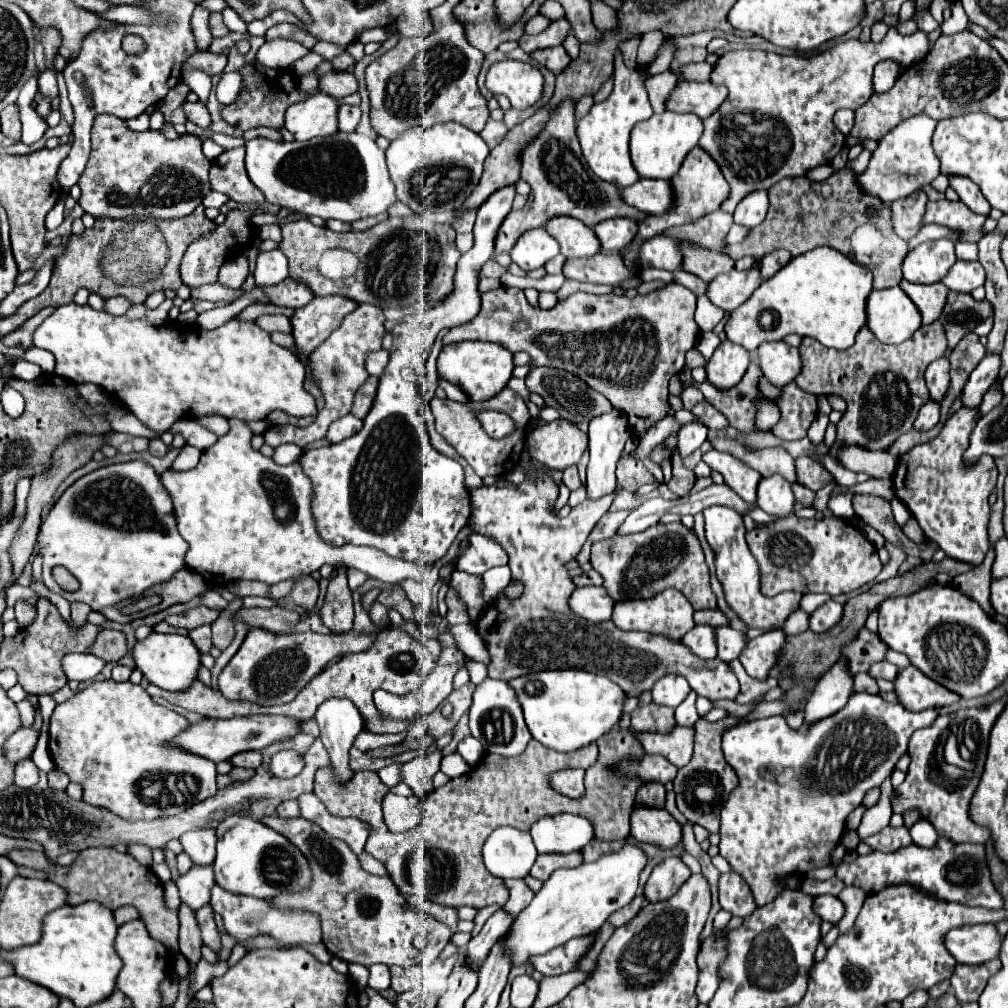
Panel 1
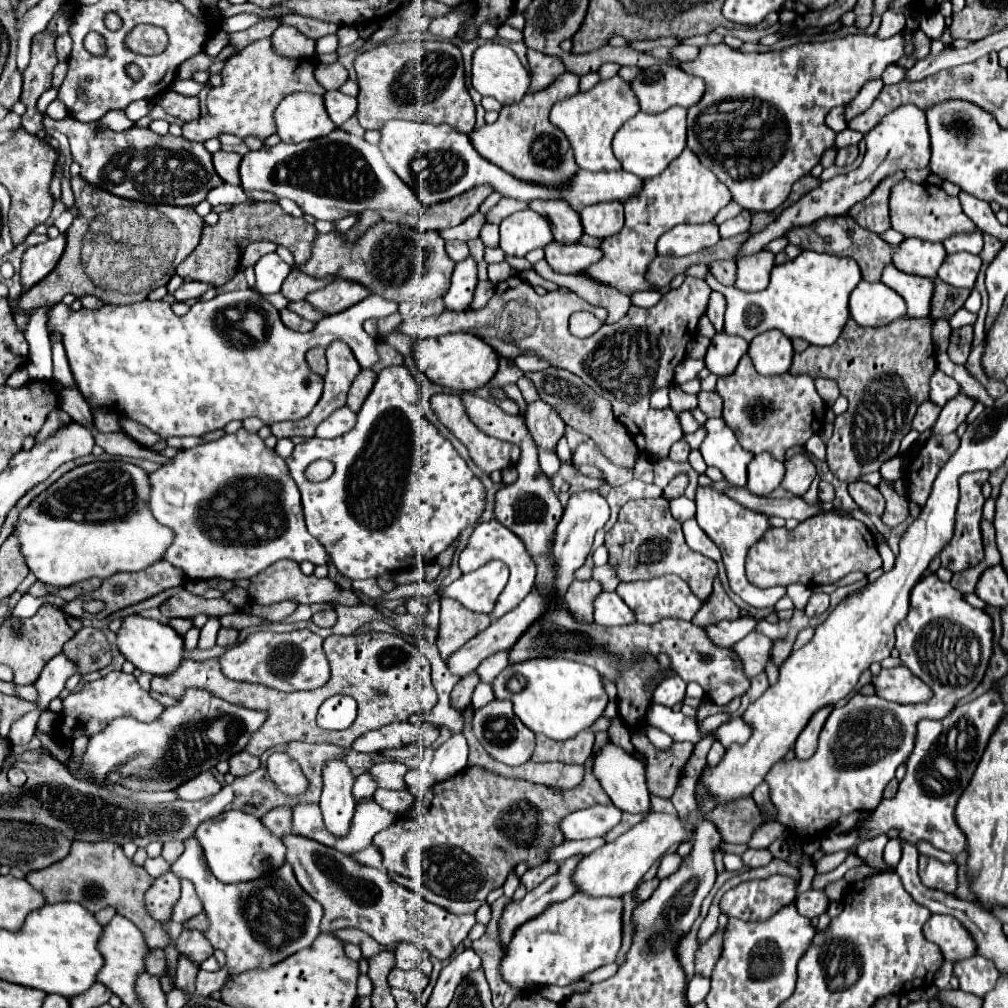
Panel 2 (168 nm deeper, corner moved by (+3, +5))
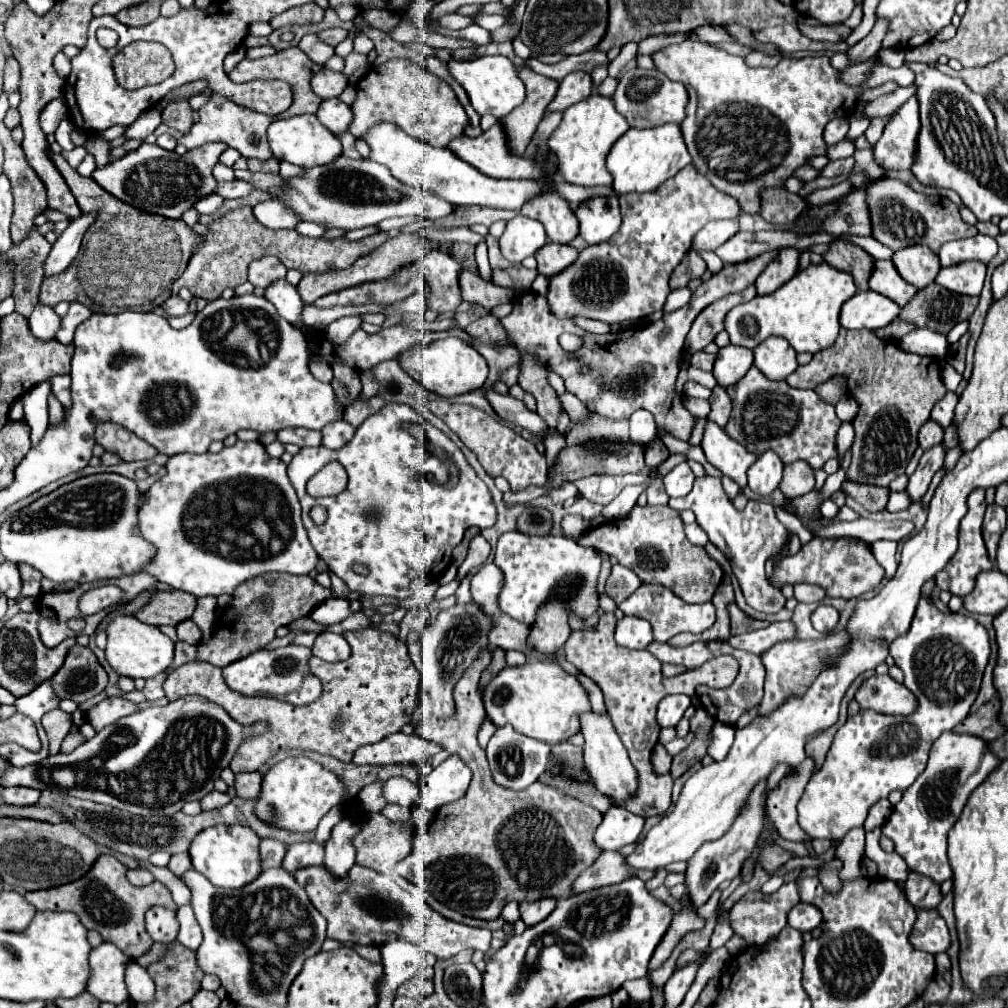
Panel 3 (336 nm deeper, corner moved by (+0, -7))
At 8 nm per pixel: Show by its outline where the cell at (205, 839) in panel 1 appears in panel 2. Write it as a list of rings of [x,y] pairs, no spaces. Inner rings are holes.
[[[192,835],[184,839],[184,853],[172,865],[172,871],[180,879],[190,879],[194,883],[210,919],[210,927],[204,931],[204,935],[214,949],[222,949],[226,953],[226,965],[230,973],[242,973],[254,967],[270,967],[288,955],[310,947],[320,935],[322,907],[310,895],[306,895],[304,889],[300,889],[288,863],[272,873],[270,879],[264,877],[240,885],[224,885],[212,875],[212,871],[208,871],[200,843],[196,843]]]

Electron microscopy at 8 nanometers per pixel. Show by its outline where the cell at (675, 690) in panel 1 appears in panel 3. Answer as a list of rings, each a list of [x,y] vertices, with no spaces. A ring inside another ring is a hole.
[[[667,695],[657,707],[659,727],[675,727],[689,705],[691,699],[687,695]]]

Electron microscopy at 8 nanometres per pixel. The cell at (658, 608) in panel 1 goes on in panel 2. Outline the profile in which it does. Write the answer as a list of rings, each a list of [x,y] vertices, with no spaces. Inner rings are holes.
[[[664,575],[664,577],[650,579],[650,581],[638,581],[638,583],[636,581],[620,583],[616,593],[634,611],[636,621],[644,623],[644,625],[658,623],[660,619],[666,619],[666,617],[690,621],[702,605],[702,601],[690,591],[690,587],[678,575]]]

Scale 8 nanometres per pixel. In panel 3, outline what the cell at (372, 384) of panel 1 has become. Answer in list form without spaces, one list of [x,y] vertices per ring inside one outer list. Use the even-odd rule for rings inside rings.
[[[373,397],[373,399],[369,399],[369,401],[355,399],[355,401],[345,409],[343,419],[345,419],[347,423],[351,423],[353,427],[359,427],[359,425],[369,417],[369,415],[377,413],[383,405],[385,405],[385,403],[383,403],[381,397]]]

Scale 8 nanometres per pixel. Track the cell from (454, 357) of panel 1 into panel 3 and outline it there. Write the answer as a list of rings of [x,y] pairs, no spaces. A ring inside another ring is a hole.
[[[447,337],[447,339],[411,347],[397,359],[403,371],[407,371],[423,387],[427,387],[429,391],[441,397],[453,397],[453,395],[463,395],[463,393],[481,389],[489,373],[487,361],[469,343],[463,343],[459,337]]]

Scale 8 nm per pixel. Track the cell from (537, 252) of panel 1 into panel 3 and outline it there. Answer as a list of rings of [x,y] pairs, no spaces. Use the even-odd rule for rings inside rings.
[[[517,215],[507,221],[507,229],[499,239],[499,249],[507,261],[521,263],[525,257],[535,255],[535,251],[543,247],[545,241],[547,235],[539,221],[525,215]]]

